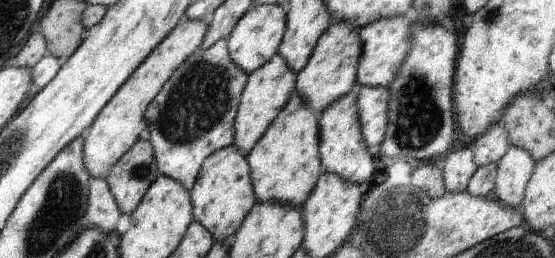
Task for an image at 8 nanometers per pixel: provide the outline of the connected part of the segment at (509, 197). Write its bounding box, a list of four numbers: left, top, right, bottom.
[492,145,536,208]

